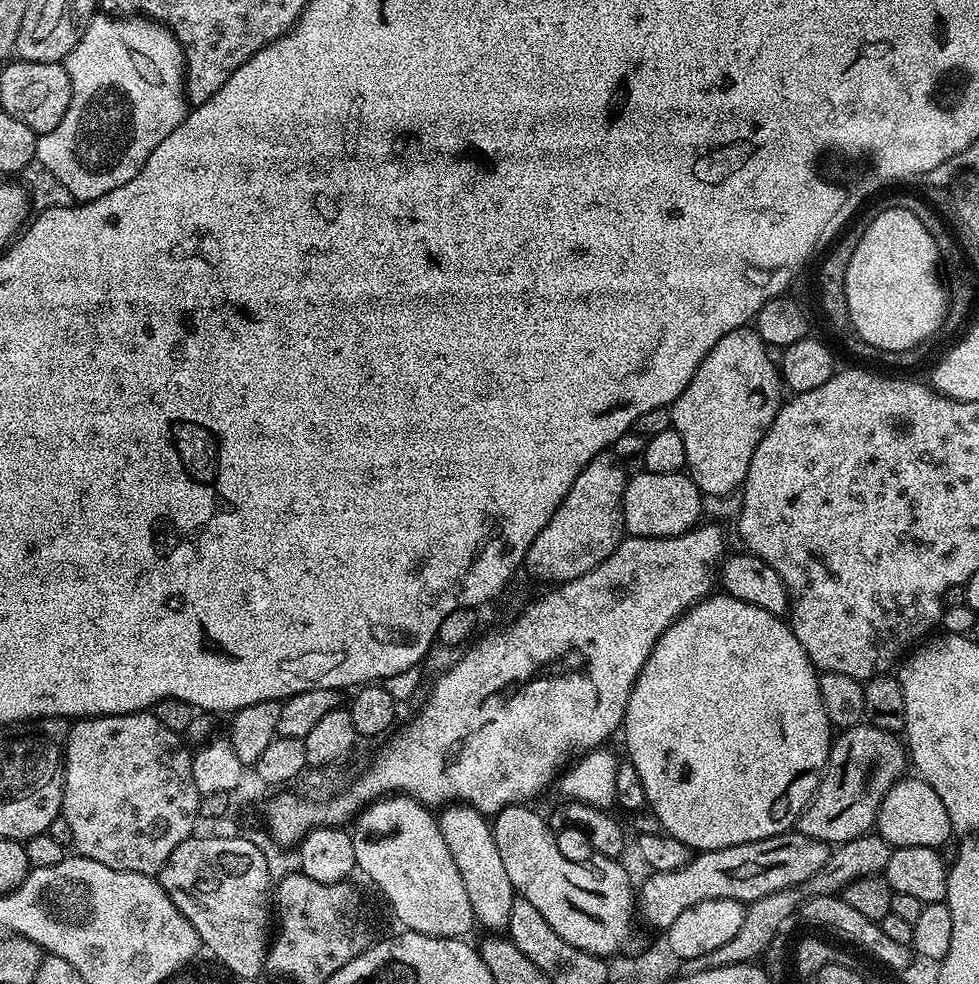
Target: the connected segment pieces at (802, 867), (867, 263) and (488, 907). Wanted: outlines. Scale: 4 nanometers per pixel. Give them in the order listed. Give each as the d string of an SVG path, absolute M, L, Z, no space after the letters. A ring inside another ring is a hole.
M789 830L758 842L702 852L693 855L680 869L653 871L649 880L638 888L638 916L650 927L660 928L656 930L667 930L682 910L690 910L690 906L698 902L714 898L751 902L787 888L800 888L807 885L808 879L818 874L822 866L826 866L829 855L829 845L799 830Z
M893 206L878 213L872 221L867 221L864 234L850 258L850 266L846 266L844 279L847 319L852 328L856 327L855 335L884 351L915 349L922 345L923 340L930 339L946 320L946 288L943 283L940 285L939 260L940 254L934 238L930 238L930 230L922 226L916 213L909 208Z
M452 802L439 809L438 823L442 838L446 838L446 850L450 850L454 866L458 866L462 886L466 886L466 898L470 898L475 923L488 928L484 930L507 929L510 906L514 906L518 897L515 886L510 882L510 874L506 874L502 854L498 854L498 842L494 842L489 817L469 804Z

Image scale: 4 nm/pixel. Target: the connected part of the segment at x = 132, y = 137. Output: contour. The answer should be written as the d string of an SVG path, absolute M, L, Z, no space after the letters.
M108 14L92 17L86 34L70 50L68 59L63 61L70 78L72 97L62 122L54 130L37 135L36 160L66 190L70 190L73 201L97 200L118 186L126 186L138 170L154 154L154 146L160 145L184 120L186 115L186 93L184 78L184 47L176 40L176 35L163 25L155 22L137 22L132 18L113 18Z

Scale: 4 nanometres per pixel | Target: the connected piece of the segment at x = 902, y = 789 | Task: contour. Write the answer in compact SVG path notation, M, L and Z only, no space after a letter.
M901 778L898 783L893 786L886 794L886 798L880 807L880 813L876 815L875 831L881 836L887 844L893 848L905 848L906 846L926 846L937 850L943 849L943 844L947 840L953 839L952 823L950 822L950 814L946 814L946 806L942 806L942 798L938 798L938 794L934 794L934 790L925 780L919 778Z

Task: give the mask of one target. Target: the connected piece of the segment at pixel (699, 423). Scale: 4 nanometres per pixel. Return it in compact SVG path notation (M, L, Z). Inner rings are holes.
M745 326L738 330L730 330L726 338L722 338L702 358L698 370L694 370L694 378L682 390L682 394L670 406L672 409L672 427L682 434L682 442L686 446L686 472L692 477L697 488L705 497L724 496L743 485L746 474L750 470L750 458L754 458L754 450L758 450L758 442L770 430L774 418L782 403L782 377L779 367L771 364L766 355L766 344L755 327Z

